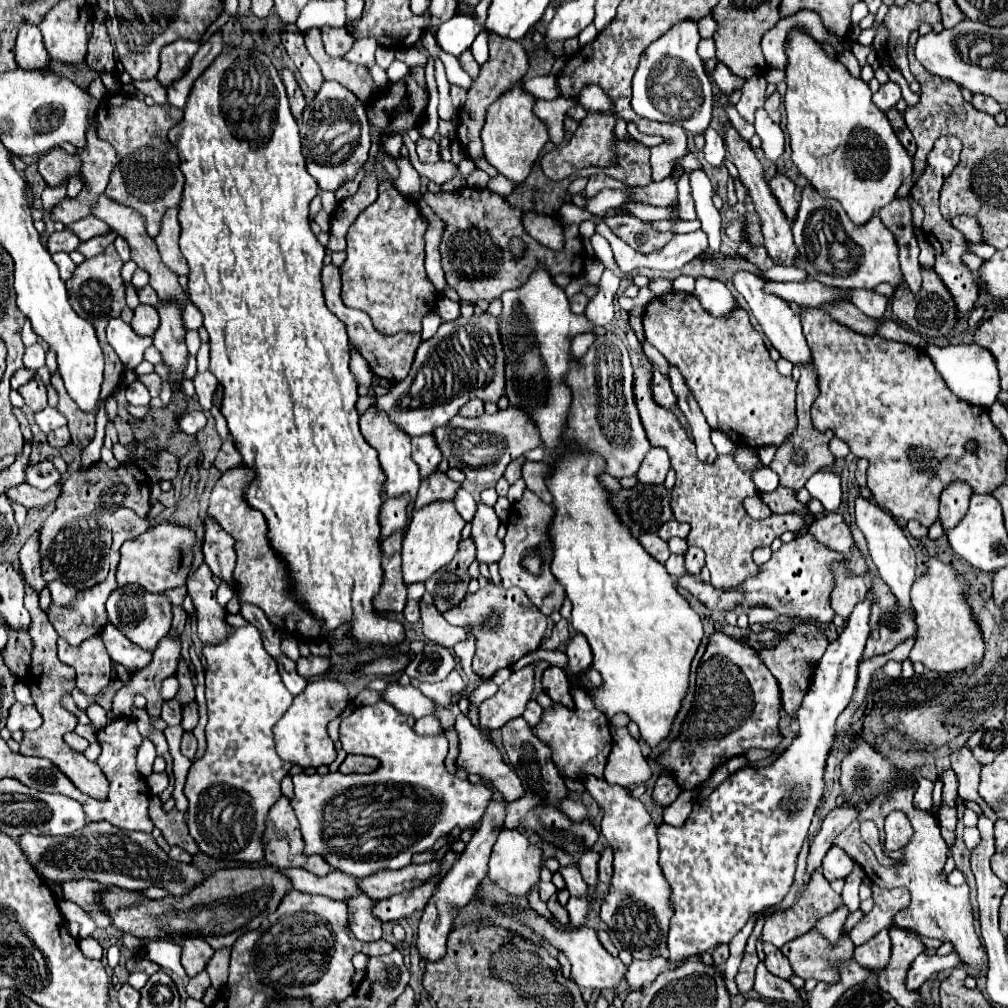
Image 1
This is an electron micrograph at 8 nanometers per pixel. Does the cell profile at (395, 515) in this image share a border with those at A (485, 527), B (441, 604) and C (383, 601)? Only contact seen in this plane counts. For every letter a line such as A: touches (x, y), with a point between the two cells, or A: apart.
A: apart
B: apart
C: touches (390, 535)

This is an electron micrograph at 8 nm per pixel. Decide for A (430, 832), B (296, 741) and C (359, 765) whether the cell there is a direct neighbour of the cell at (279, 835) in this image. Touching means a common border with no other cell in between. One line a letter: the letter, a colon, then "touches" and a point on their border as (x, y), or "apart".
A: touches (303, 841)
B: apart
C: apart

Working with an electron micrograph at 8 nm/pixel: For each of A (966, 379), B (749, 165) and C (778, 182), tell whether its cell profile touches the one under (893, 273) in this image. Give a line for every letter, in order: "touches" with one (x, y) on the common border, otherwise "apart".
A: apart
B: touches (793, 239)
C: touches (798, 205)

